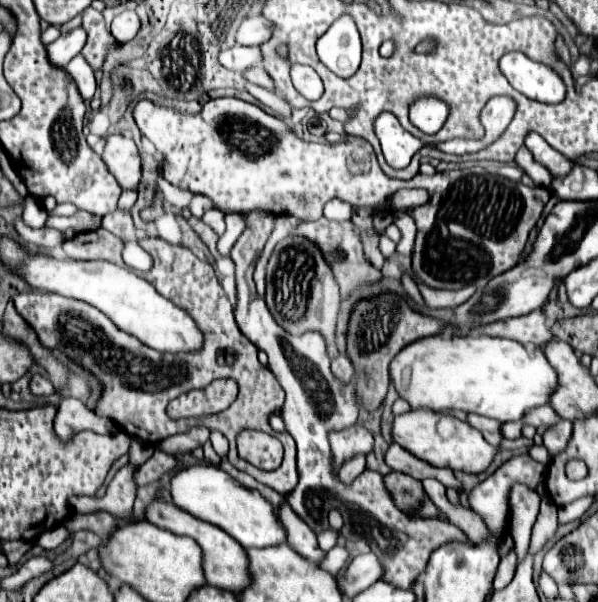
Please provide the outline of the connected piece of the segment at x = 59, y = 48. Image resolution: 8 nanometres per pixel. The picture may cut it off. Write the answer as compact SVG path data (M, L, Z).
M81 27L63 33L57 41L47 45L47 59L55 67L65 67L85 45L85 31Z

